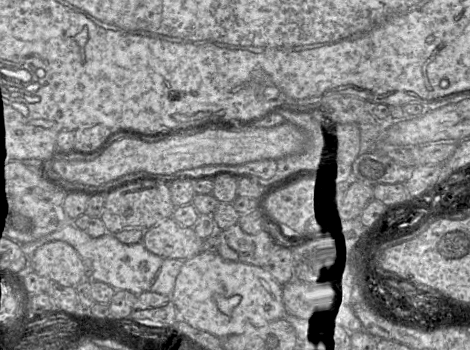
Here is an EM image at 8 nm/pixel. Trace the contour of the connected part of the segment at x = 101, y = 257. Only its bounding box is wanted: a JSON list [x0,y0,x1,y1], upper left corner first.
[16,222,183,296]

